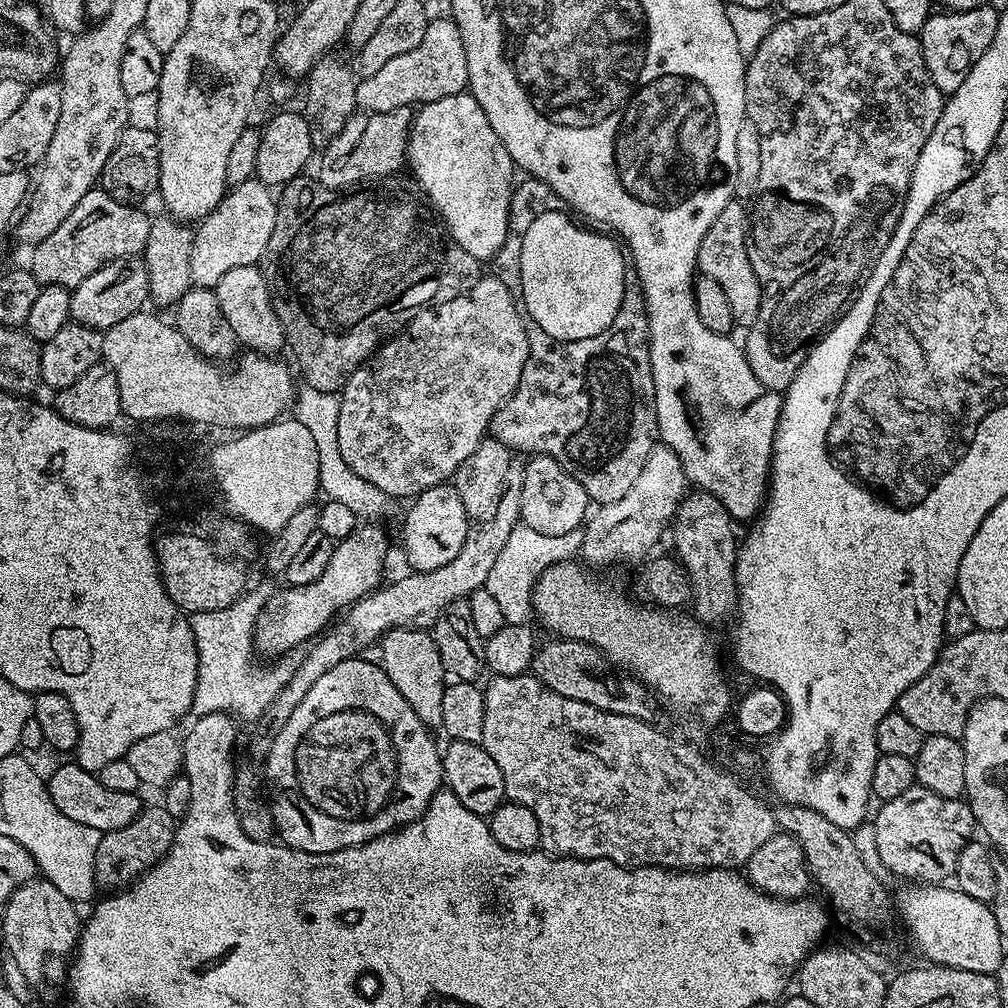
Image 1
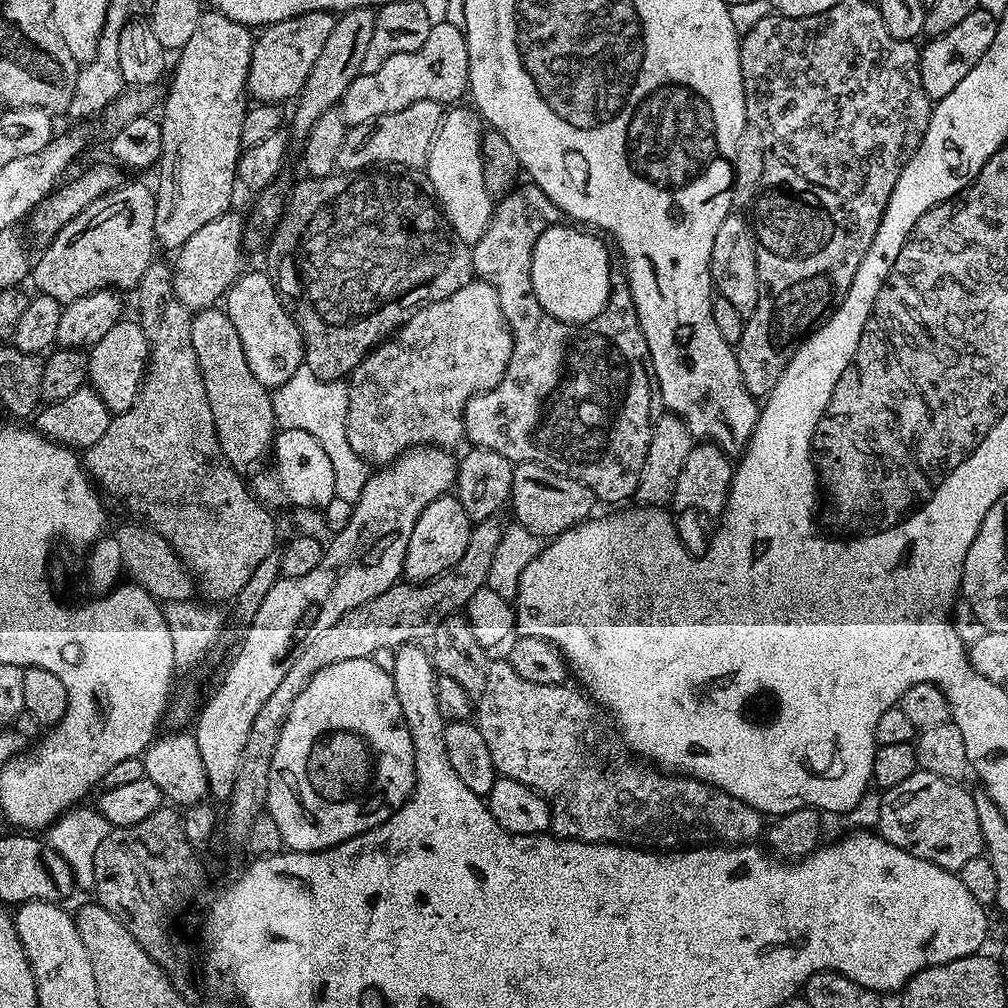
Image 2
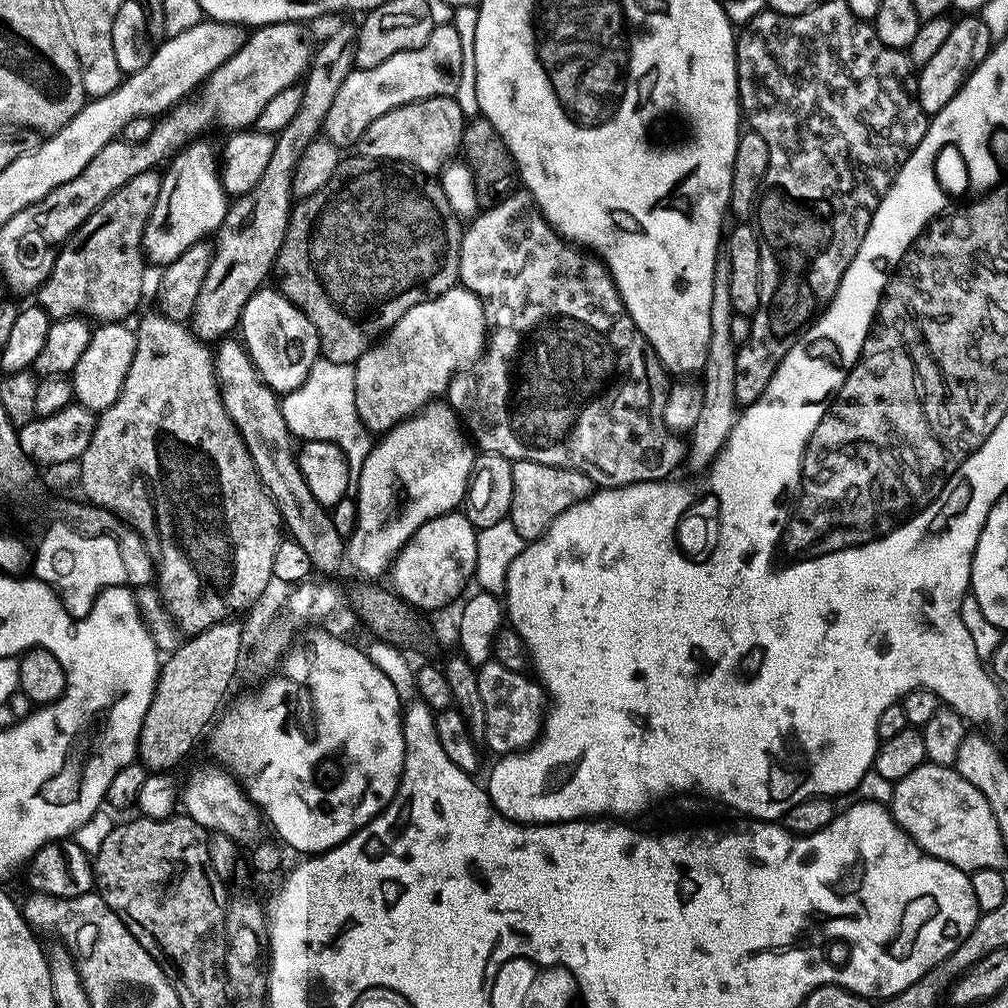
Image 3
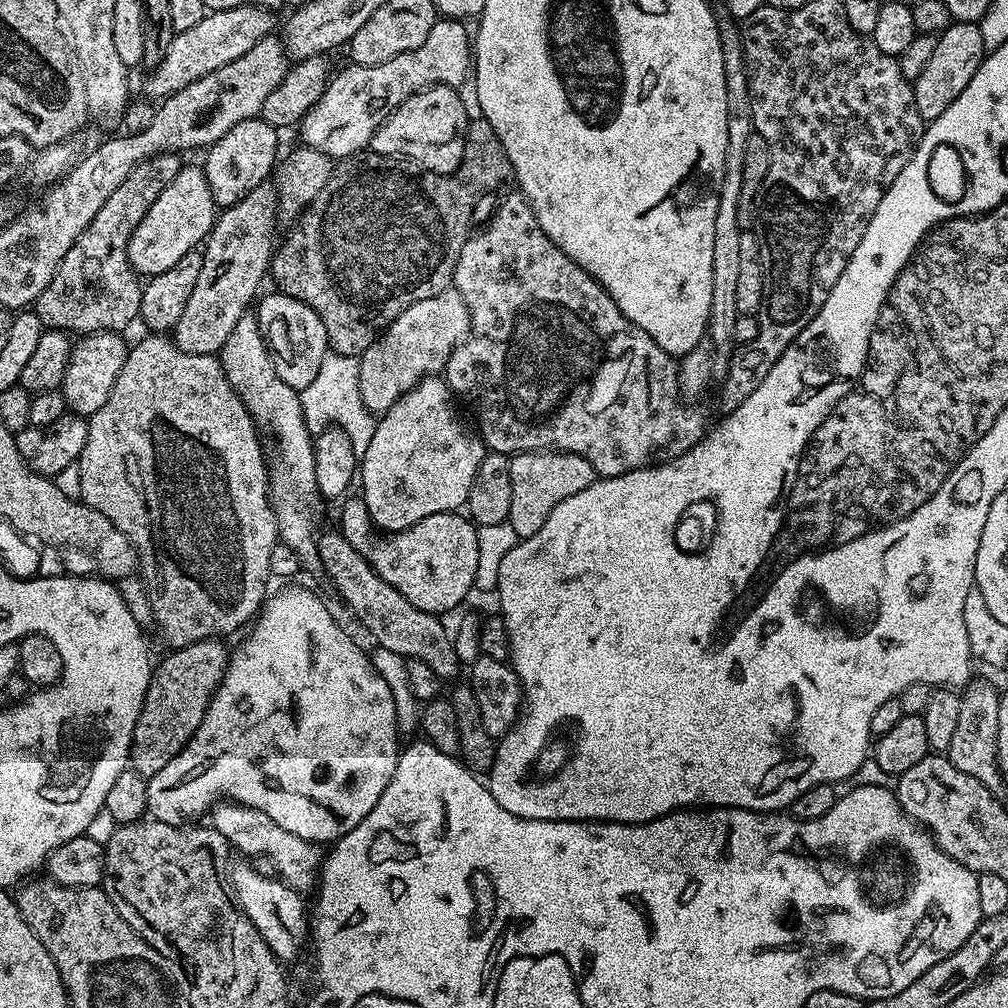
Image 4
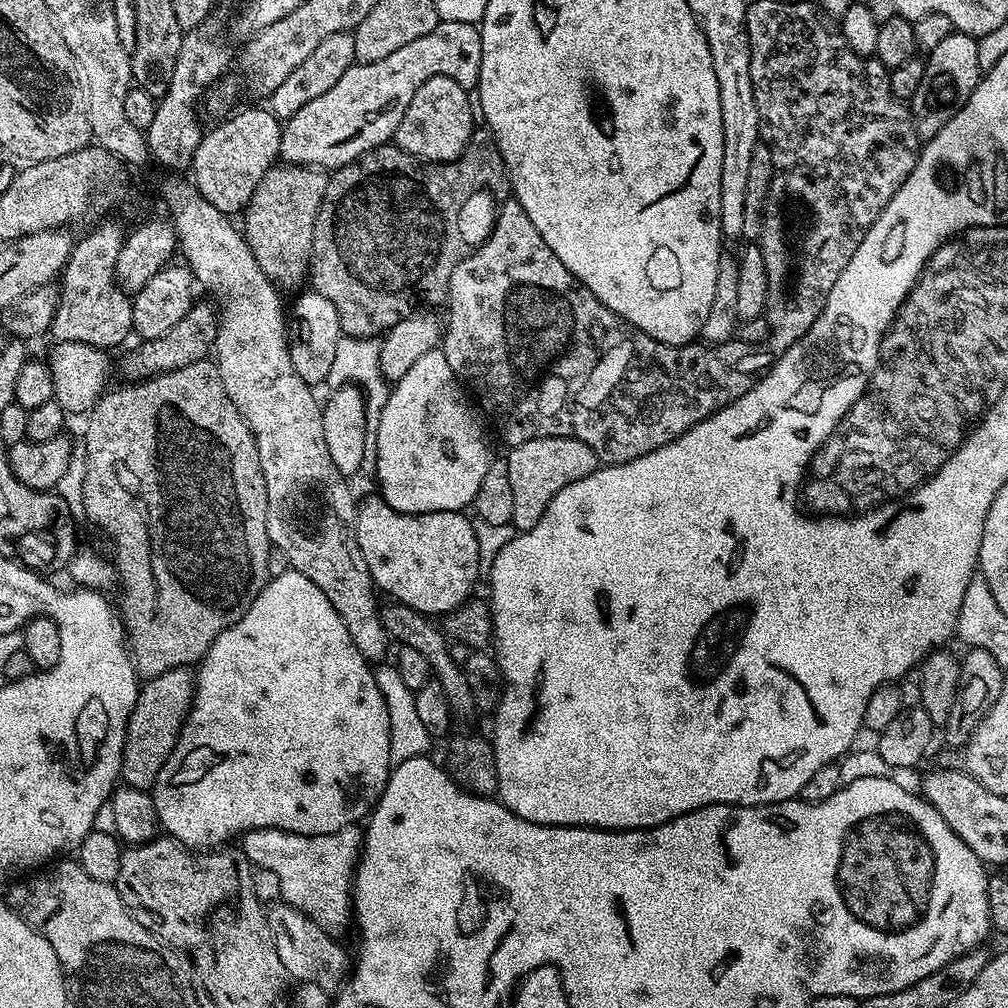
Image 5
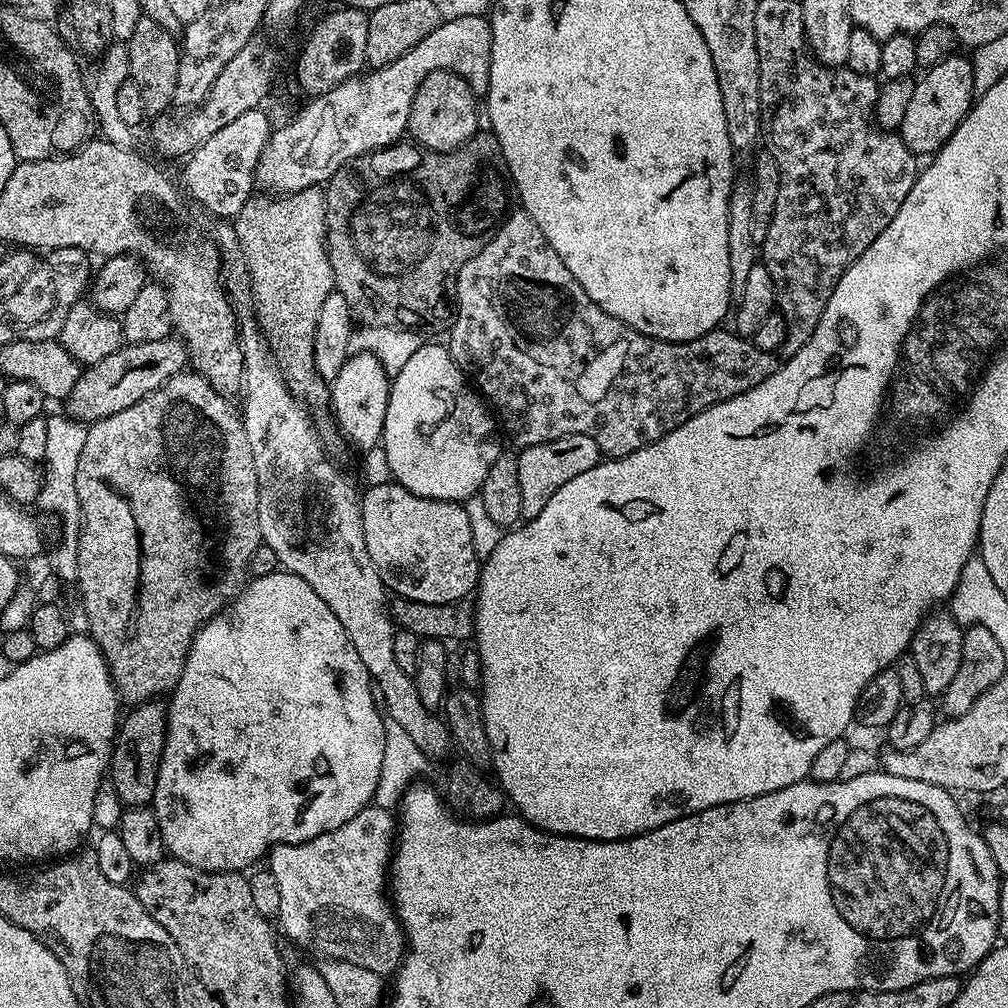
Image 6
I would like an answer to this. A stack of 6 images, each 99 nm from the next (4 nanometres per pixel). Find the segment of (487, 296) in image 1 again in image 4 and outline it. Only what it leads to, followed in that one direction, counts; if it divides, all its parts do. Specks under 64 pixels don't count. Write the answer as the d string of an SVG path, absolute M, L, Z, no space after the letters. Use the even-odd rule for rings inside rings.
M449 290L414 302L358 358L358 386L362 402L373 414L383 414L412 388L428 377L443 373L450 354L468 334L468 311L459 292Z

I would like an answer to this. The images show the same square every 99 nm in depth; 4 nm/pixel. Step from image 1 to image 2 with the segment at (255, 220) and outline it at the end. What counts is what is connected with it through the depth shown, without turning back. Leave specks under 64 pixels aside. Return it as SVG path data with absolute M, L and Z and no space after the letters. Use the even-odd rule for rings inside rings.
M236 210L223 212L214 222L206 222L194 235L186 238L186 242L175 253L176 264L171 265L172 285L174 294L182 306L186 306L189 312L195 314L203 308L215 308L225 299L226 293L240 275L244 264L244 220L236 213Z

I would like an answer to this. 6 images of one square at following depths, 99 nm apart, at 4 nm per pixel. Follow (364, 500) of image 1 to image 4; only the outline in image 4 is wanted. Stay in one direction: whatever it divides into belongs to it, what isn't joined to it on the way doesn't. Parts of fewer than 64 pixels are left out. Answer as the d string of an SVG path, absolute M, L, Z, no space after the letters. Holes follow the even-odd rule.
M330 350L322 358L322 366L318 366L314 382L300 392L300 405L308 431L319 434L329 428L342 429L346 438L350 438L350 446L354 446L354 454L358 458L366 454L366 446L370 446L370 438L374 438L377 421L377 417L362 402L359 377L360 361L357 357Z

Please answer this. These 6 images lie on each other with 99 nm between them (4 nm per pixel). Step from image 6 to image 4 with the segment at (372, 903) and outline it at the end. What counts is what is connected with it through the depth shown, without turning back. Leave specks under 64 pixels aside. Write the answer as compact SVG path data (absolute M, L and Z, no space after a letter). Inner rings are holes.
M221 802L213 807L210 813L210 824L228 839L229 845L241 852L241 857L269 856L274 858L274 866L279 879L296 889L301 894L311 893L317 887L320 866L322 863L321 845L311 844L309 840L298 838L288 830L282 830L278 822L266 818L262 810L251 808L245 804Z

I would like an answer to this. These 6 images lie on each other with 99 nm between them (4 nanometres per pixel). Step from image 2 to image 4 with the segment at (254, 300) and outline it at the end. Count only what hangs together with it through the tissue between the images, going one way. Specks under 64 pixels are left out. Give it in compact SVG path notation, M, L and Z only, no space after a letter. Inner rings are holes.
M279 290L273 293L255 305L256 323L260 325L260 334L268 345L278 378L282 378L286 386L303 390L314 382L318 366L322 366L322 358L330 351L326 326L322 326L322 318L318 318L316 311L301 300L290 298Z

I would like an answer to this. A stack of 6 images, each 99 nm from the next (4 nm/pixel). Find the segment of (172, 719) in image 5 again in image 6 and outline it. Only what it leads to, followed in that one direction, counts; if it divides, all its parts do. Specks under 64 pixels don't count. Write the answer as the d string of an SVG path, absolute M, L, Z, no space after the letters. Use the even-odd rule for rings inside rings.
M154 699L129 707L128 712L123 713L116 729L116 739L112 746L110 783L118 794L120 803L128 808L151 805L154 798L156 779L168 733L168 710L160 703L159 699Z

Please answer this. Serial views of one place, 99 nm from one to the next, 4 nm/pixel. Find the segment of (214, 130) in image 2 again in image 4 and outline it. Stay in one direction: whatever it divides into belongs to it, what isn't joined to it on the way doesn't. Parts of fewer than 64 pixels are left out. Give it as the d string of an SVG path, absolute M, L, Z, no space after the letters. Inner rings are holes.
M181 167L179 174L154 198L154 206L146 210L146 218L138 222L138 230L130 238L128 261L132 269L147 278L170 270L182 254L199 249L208 239L212 225L216 223L218 209L210 194L203 167Z

